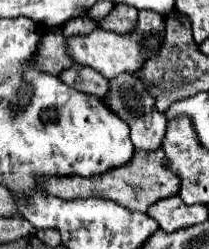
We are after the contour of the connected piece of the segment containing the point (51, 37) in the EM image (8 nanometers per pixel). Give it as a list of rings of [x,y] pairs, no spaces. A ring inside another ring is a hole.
[[[50,28],[42,34],[32,62],[40,72],[48,72],[54,76],[74,64],[74,60],[66,54],[64,34],[60,28]]]

